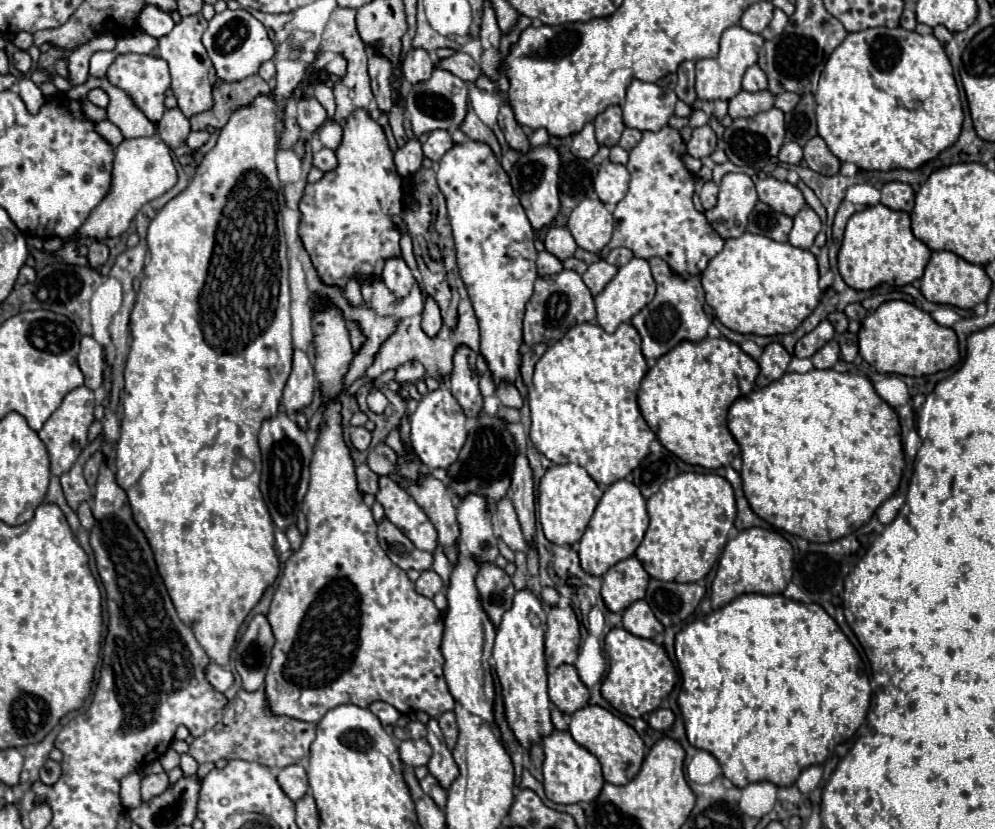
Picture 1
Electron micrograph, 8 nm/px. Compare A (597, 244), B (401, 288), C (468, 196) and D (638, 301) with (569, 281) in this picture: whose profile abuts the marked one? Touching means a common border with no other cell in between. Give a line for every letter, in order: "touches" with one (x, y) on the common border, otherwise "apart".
A: apart
B: apart
C: touches (525, 309)
D: touches (594, 309)

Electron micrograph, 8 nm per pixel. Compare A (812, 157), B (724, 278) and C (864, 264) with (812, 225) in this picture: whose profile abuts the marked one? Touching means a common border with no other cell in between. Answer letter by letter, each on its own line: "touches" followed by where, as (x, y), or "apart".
A: apart
B: touches (797, 246)
C: apart

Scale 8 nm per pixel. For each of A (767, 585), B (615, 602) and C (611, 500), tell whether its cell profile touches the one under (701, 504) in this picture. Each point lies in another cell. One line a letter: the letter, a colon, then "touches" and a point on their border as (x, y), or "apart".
A: touches (721, 552)
B: touches (642, 566)
C: touches (647, 526)

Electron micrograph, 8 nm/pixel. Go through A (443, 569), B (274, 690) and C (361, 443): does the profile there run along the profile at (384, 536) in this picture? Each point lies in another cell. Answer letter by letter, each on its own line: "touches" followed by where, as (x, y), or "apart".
A: touches (433, 560)
B: touches (385, 552)
C: apart

